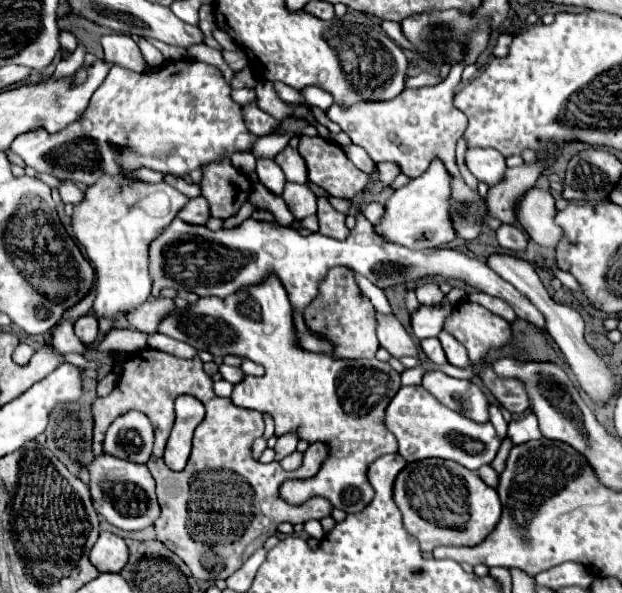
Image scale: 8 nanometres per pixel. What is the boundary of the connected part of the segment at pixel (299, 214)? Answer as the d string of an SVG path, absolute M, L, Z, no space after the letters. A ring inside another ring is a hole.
M286 182L282 198L296 220L304 220L306 216L316 214L316 196L308 184Z

